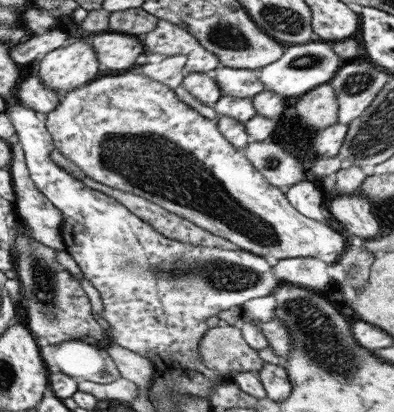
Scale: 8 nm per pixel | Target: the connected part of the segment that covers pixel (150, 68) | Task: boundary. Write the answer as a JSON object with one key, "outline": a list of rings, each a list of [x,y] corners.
{"outline":[[[183,55],[168,56],[160,62],[133,64],[129,70],[134,74],[147,76],[153,82],[159,82],[161,86],[167,86],[168,89],[173,90],[184,80],[182,69],[185,61],[186,56]]]}

